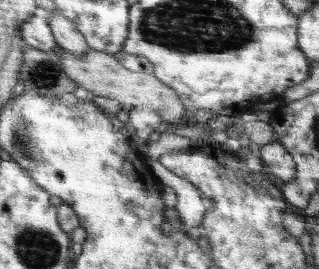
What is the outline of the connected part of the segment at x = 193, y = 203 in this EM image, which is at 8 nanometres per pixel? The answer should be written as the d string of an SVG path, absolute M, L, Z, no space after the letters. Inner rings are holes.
M148 158L147 161L150 163L149 168L152 172L161 178L164 185L172 187L177 195L175 209L180 216L180 230L187 232L192 227L200 228L204 214L207 212L201 191L187 179L182 179L166 169L157 160Z

